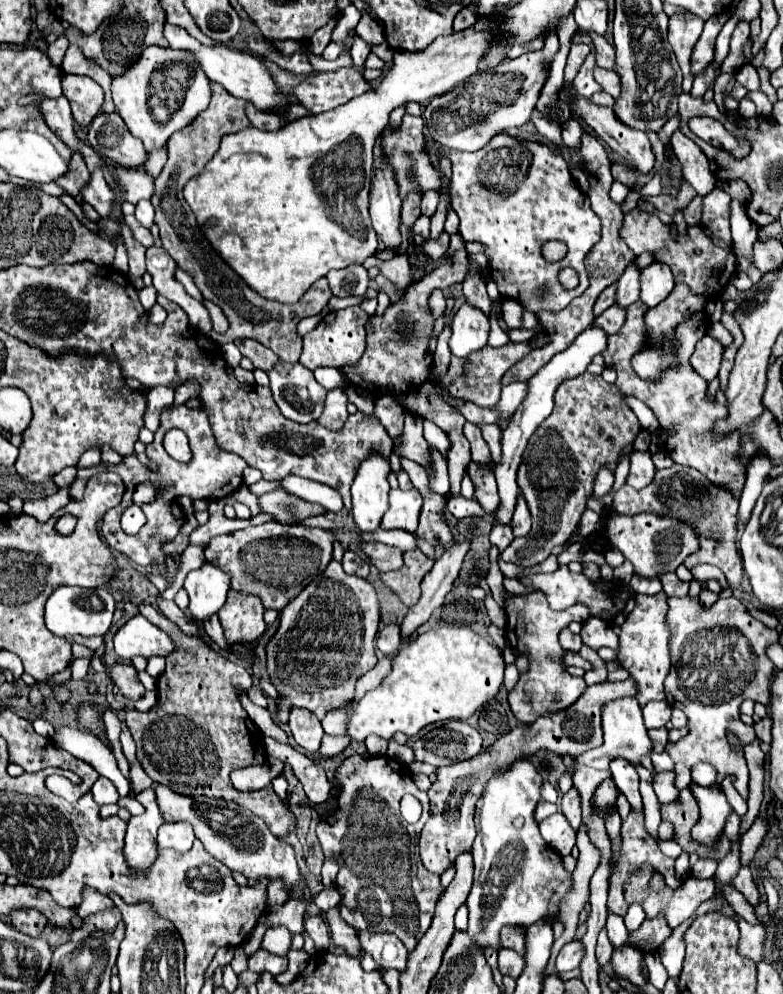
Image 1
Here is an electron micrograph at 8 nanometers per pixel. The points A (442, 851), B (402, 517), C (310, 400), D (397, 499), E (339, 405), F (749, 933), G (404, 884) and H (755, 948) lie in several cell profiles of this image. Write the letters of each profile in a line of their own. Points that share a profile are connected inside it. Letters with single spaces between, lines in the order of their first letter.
A
B D
C
E
F H
G

